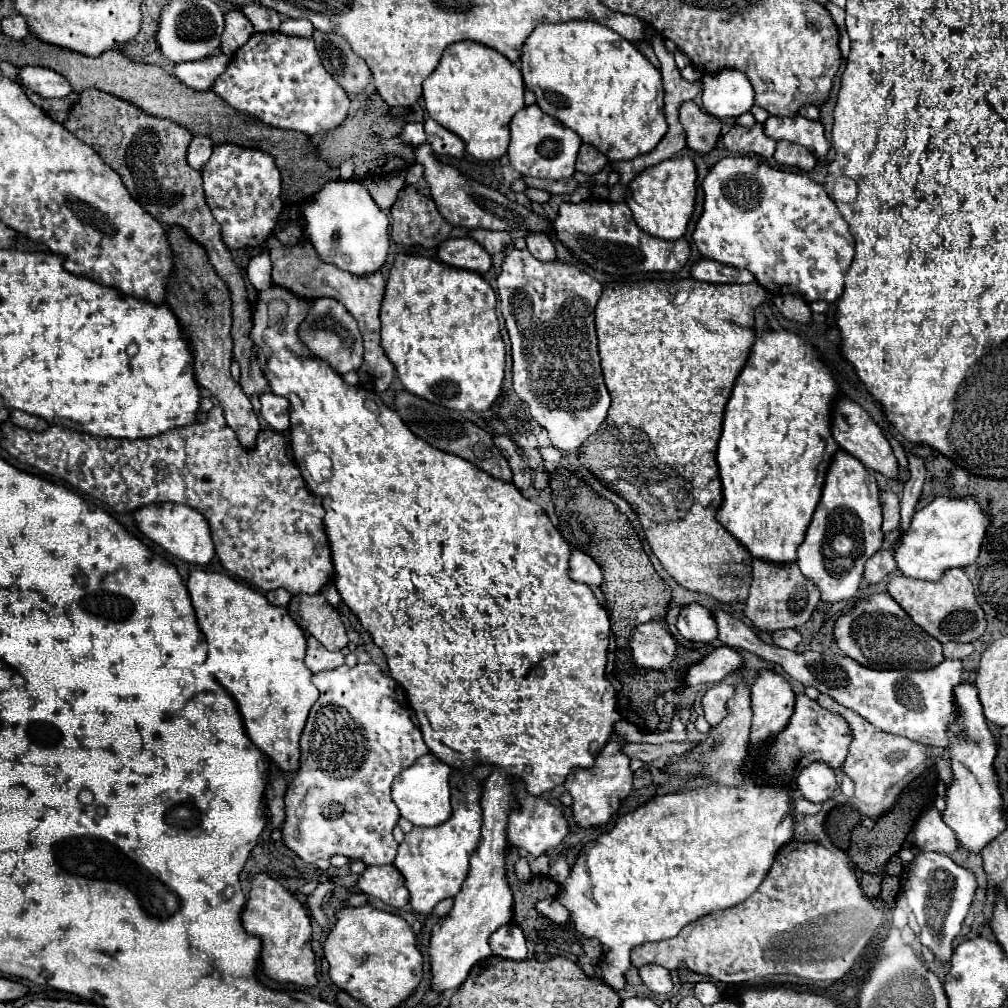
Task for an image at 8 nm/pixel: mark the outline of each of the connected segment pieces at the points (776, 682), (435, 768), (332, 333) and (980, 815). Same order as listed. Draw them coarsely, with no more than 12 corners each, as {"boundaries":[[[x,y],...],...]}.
{"boundaries":[[[773,670],[751,684],[751,746],[779,734],[795,692]],[[425,754],[393,782],[413,826],[451,816],[451,768]],[[333,298],[313,300],[297,330],[339,374],[363,364],[357,322]],[[971,682],[953,690],[943,822],[981,856],[1007,828],[997,744]]]}

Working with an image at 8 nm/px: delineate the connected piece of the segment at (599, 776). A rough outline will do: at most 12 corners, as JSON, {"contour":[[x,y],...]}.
{"contour":[[609,740],[593,770],[571,770],[579,826],[607,824],[633,792],[627,740]]}

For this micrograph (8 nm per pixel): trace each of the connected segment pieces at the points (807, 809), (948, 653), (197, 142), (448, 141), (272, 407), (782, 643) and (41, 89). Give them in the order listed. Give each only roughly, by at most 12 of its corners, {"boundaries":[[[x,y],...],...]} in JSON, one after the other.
{"boundaries":[[[801,794],[793,795],[795,814],[817,814],[821,804],[805,800]],[[949,642],[943,646],[945,658],[963,660],[973,653],[972,643]],[[193,136],[189,166],[201,170],[211,158],[213,142]],[[425,120],[427,144],[437,154],[461,158],[465,142],[457,134]],[[261,394],[261,414],[273,430],[289,430],[285,396]],[[777,630],[771,634],[779,648],[795,650],[801,642],[797,630]],[[41,66],[19,68],[17,82],[43,98],[73,90],[61,74]]]}

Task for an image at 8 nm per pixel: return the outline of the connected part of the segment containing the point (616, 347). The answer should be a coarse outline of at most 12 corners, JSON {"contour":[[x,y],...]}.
{"contour":[[609,282],[579,462],[683,588],[745,602],[719,522],[759,284]]}

